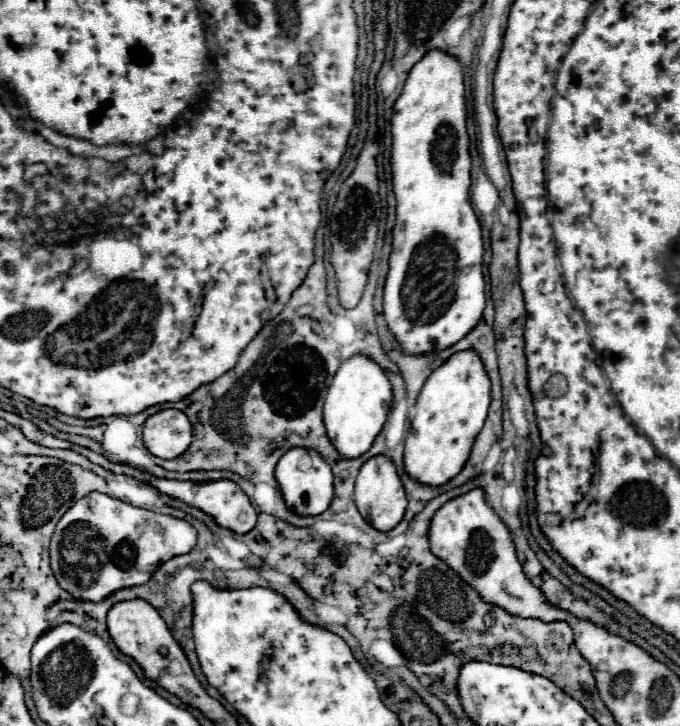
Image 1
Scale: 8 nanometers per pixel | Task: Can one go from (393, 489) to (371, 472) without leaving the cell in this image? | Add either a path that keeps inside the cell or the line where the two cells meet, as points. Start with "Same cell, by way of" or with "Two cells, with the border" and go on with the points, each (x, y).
Same cell, by way of (389, 489)

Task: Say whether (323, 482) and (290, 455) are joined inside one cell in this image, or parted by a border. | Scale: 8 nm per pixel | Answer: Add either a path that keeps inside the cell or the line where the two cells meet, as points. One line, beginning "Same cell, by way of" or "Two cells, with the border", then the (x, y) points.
Same cell, by way of (292, 474)

